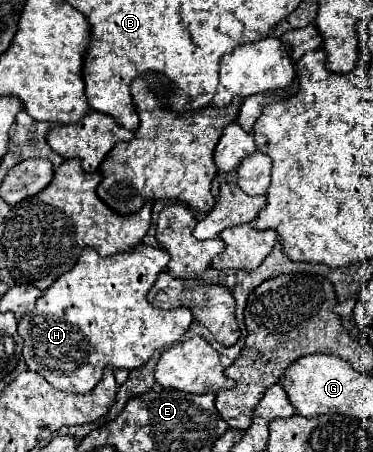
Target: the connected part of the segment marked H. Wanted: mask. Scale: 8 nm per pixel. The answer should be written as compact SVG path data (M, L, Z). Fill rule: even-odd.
M137 245L131 251L101 257L95 249L85 247L79 261L71 271L61 275L41 299L37 299L35 311L19 321L19 333L23 335L23 359L31 371L43 373L43 377L55 387L71 393L87 393L101 379L105 367L123 367L127 371L139 369L157 349L171 347L189 329L193 315L185 307L157 309L149 305L149 277L157 277L169 263L169 253L159 247Z

